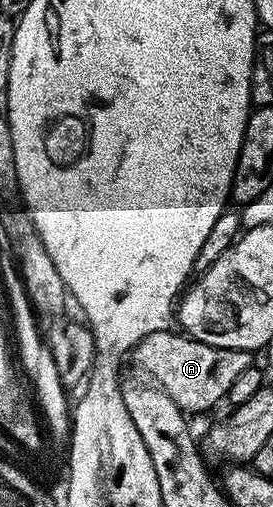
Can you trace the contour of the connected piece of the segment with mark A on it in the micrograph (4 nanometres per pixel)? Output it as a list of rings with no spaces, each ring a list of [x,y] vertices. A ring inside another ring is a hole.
[[[172,328],[162,332],[150,332],[150,336],[146,336],[136,345],[130,358],[188,416],[200,414],[203,410],[218,405],[220,401],[223,403],[234,380],[238,380],[238,376],[242,376],[242,372],[246,372],[246,368],[254,364],[253,351],[214,348]]]

